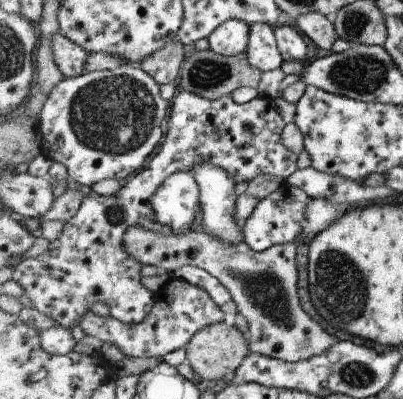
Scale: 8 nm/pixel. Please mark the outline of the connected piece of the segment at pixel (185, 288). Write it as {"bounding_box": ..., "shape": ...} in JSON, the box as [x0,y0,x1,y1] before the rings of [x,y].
{"bounding_box":[80,278,230,360],"shape":[[[173,278],[154,295],[156,299],[153,311],[140,324],[129,325],[111,315],[101,317],[89,310],[80,321],[80,327],[88,335],[95,336],[103,342],[112,342],[127,356],[157,357],[163,360],[172,351],[187,345],[191,337],[201,329],[230,320],[208,290],[185,281],[184,278]]]}

